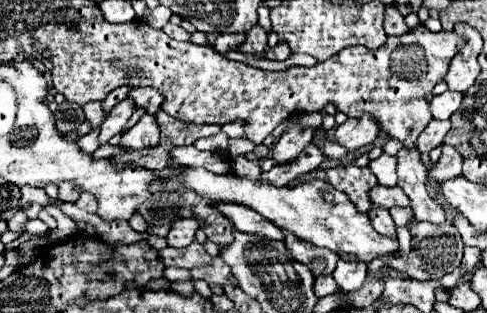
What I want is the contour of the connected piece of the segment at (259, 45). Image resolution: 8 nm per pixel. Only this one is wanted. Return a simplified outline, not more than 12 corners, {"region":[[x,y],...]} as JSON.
{"region":[[257,23],[239,47],[243,53],[265,53],[267,33]]}

